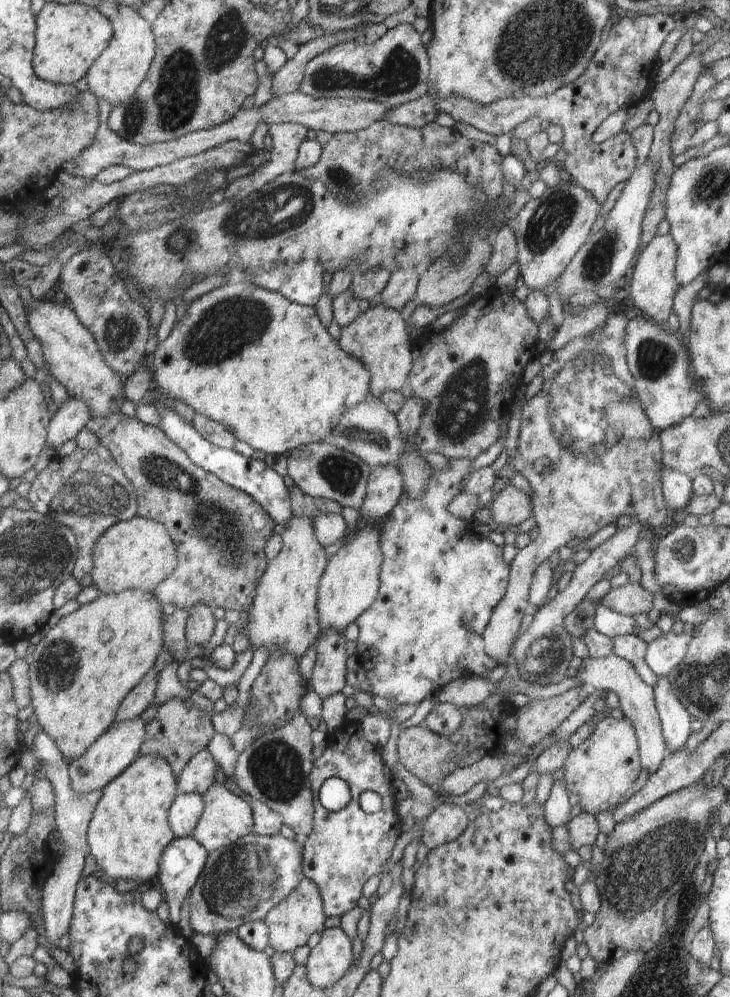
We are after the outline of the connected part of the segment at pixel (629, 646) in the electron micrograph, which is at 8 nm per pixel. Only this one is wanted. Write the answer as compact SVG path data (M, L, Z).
M618 635L613 639L612 652L620 658L626 659L636 672L640 675L640 678L648 684L653 686L656 684L659 676L656 676L645 661L645 652L647 649L647 642L638 635Z

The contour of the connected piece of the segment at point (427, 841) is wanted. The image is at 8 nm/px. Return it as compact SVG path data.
M444 801L426 818L421 842L429 849L456 840L468 826L469 820L460 805Z

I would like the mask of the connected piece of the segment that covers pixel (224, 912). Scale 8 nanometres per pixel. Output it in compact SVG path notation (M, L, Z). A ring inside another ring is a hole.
M252 832L209 853L206 866L189 894L192 932L216 937L234 932L245 922L264 921L268 912L303 878L300 846L299 838L288 839L280 834L260 836Z

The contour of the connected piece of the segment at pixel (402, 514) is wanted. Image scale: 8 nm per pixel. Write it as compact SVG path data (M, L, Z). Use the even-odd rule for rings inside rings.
M448 459L448 467L442 470L432 469L432 474L426 483L425 493L419 499L413 499L406 491L400 495L398 502L390 511L386 522L382 526L379 535L381 536L380 546L383 554L383 563L381 564L381 573L379 576L379 593L372 606L368 607L356 620L359 628L357 644L361 647L359 654L360 665L364 668L368 682L370 682L370 694L378 694L382 698L394 696L394 704L418 704L422 702L430 692L436 692L439 688L446 685L454 679L471 677L486 677L490 671L497 666L495 660L485 653L483 641L483 632L488 626L494 607L504 598L506 587L508 586L509 565L504 561L500 545L489 541L489 539L478 539L475 534L476 523L471 519L462 519L454 516L449 510L448 505L460 493L465 492L467 478L472 466L470 459Z

